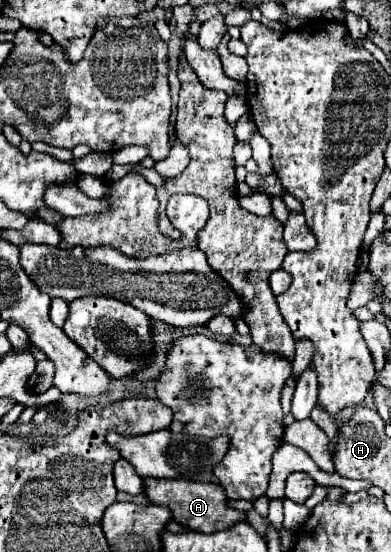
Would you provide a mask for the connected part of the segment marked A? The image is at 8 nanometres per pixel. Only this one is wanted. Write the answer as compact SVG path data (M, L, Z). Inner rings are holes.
M145 478L145 494L153 504L167 506L173 512L173 520L183 524L195 532L219 532L229 530L237 522L247 522L247 514L233 510L227 506L225 490L219 484L205 484L205 482L191 482L191 480L157 480Z

